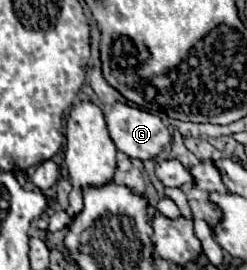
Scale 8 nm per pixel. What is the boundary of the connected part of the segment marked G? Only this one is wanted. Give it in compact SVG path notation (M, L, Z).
M126 103L112 105L106 125L114 145L132 159L154 159L170 143L170 131L160 117Z

